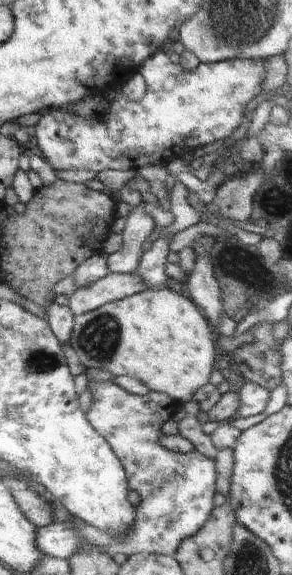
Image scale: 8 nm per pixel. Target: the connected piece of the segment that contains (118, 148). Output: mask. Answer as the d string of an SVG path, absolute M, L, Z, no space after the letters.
M167 48L161 49L150 56L139 70L146 82L146 92L141 101L129 100L121 86L113 88L117 96L110 102L108 114L99 118L84 118L77 113L52 109L42 115L35 125L37 144L56 171L83 169L96 174L105 169L134 169L137 172L160 169L169 161L181 158L188 149L193 153L198 146L227 138L240 126L244 119L245 106L262 91L268 60L241 57L216 63L201 62L193 71L189 71L179 63L171 62Z

